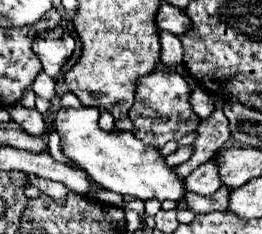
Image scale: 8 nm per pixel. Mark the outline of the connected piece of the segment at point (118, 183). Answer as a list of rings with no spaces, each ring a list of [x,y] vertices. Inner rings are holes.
[[[60,108],[54,118],[54,130],[60,136],[60,148],[62,154],[70,164],[80,166],[84,172],[92,176],[94,182],[98,182],[102,188],[118,192],[118,194],[130,194],[140,200],[158,198],[162,200],[180,200],[186,194],[184,180],[180,180],[170,166],[166,166],[164,158],[158,154],[156,148],[144,146],[142,140],[138,140],[132,132],[120,130],[120,132],[108,132],[102,130],[98,124],[100,112],[98,108]]]

